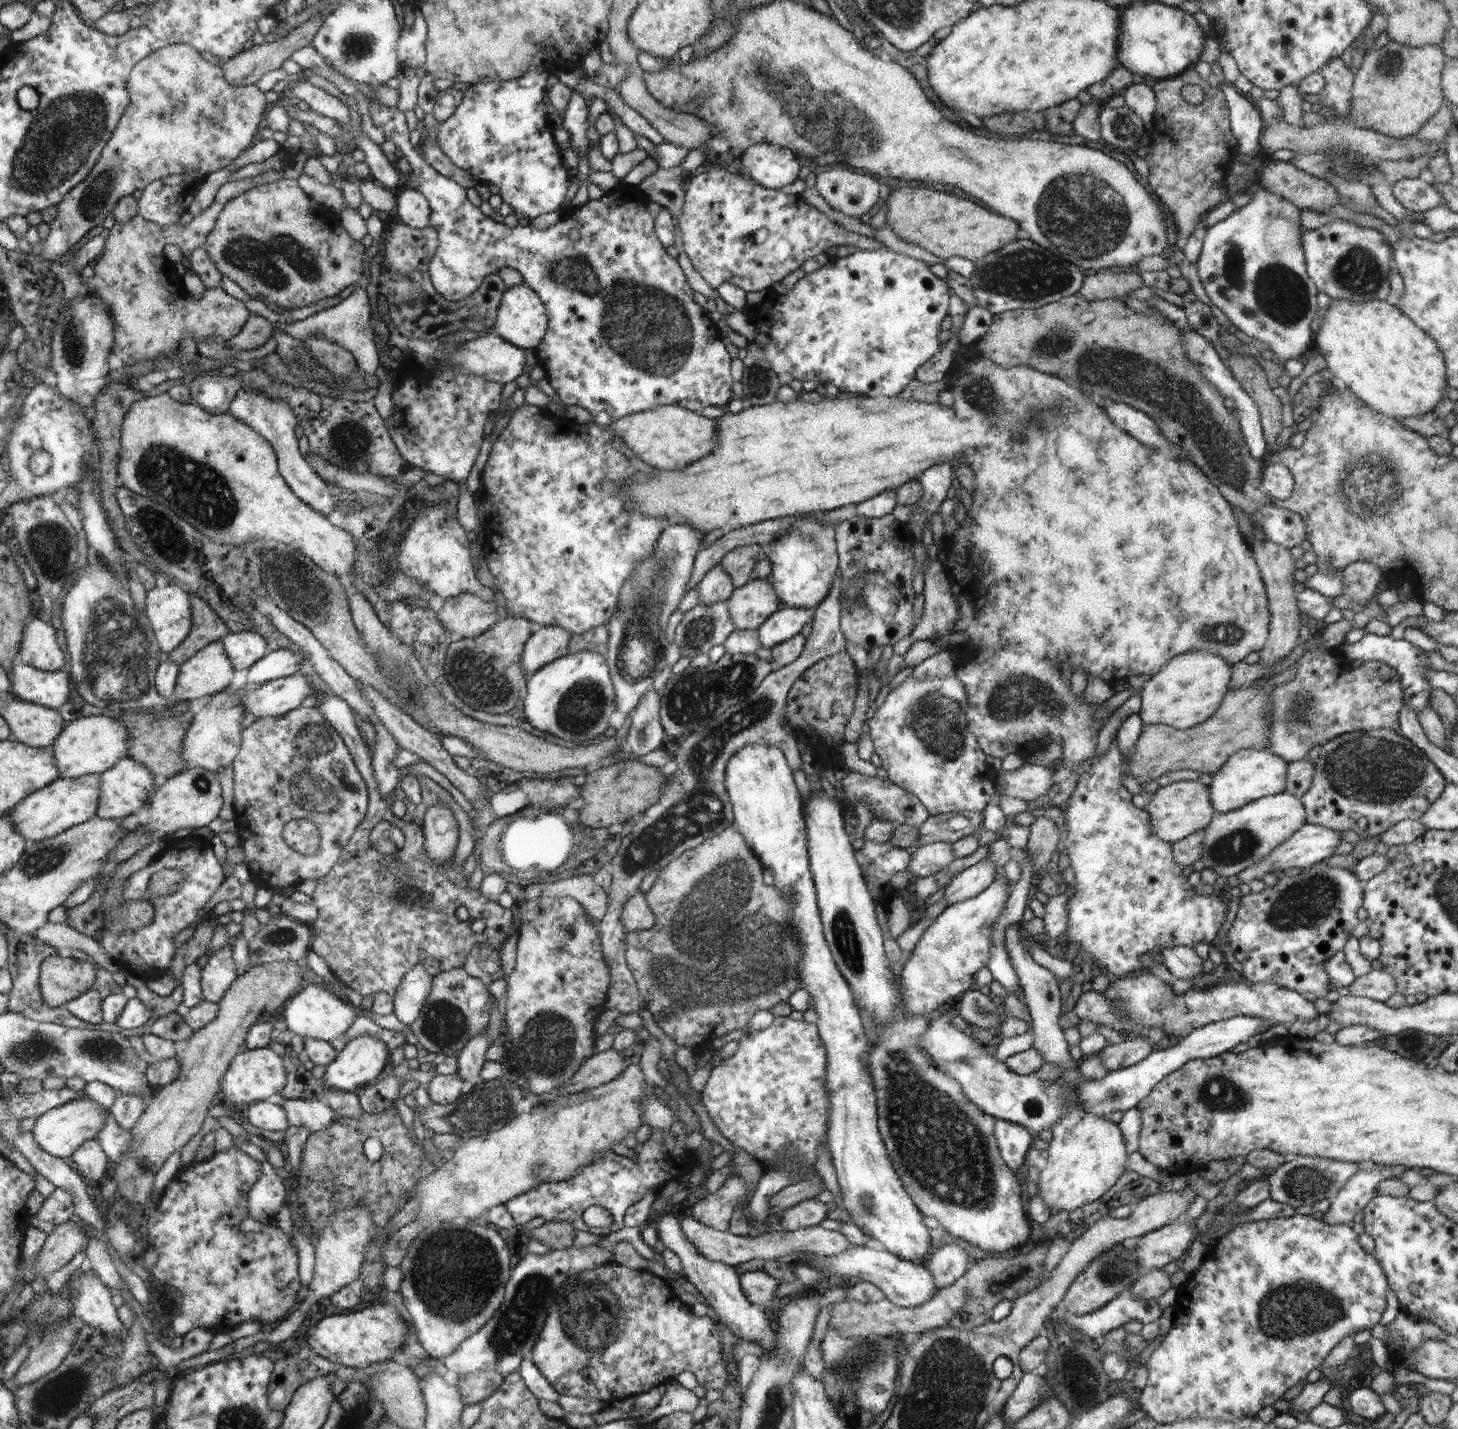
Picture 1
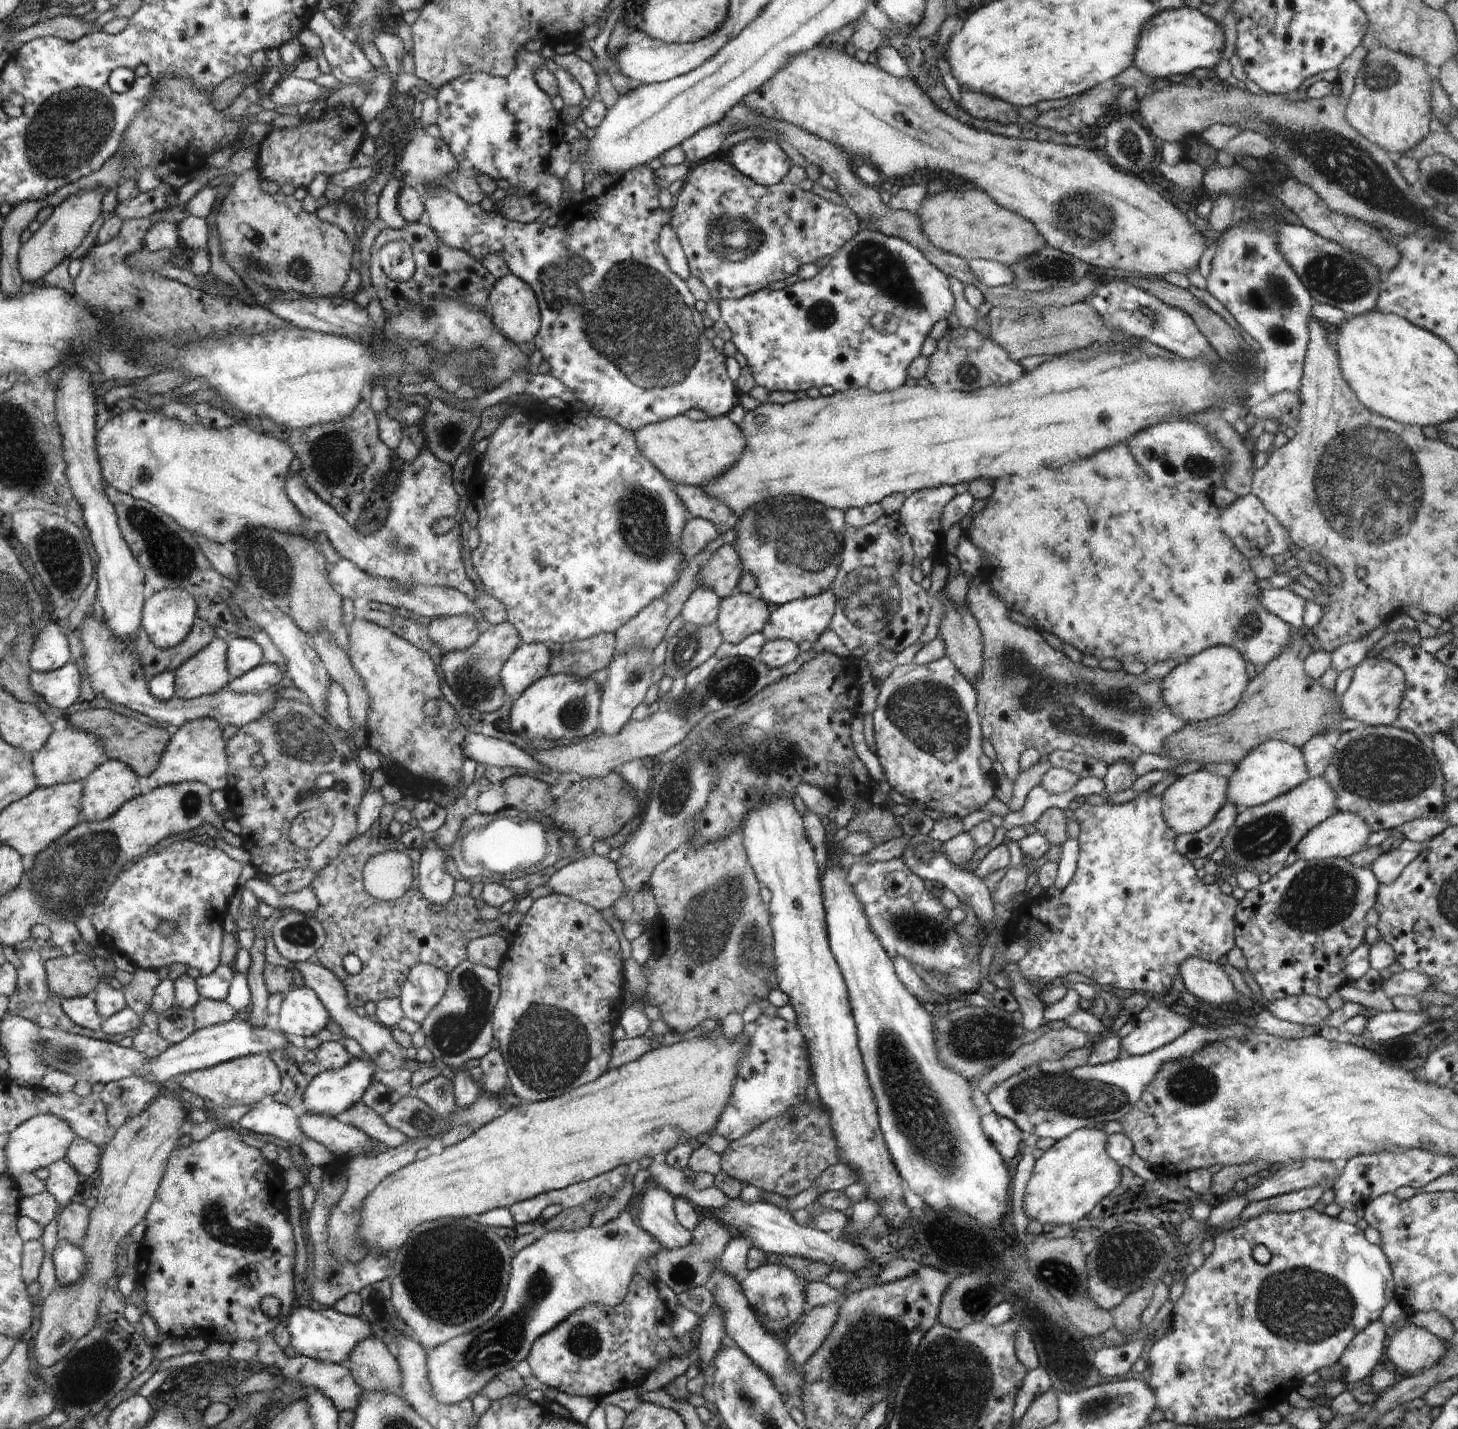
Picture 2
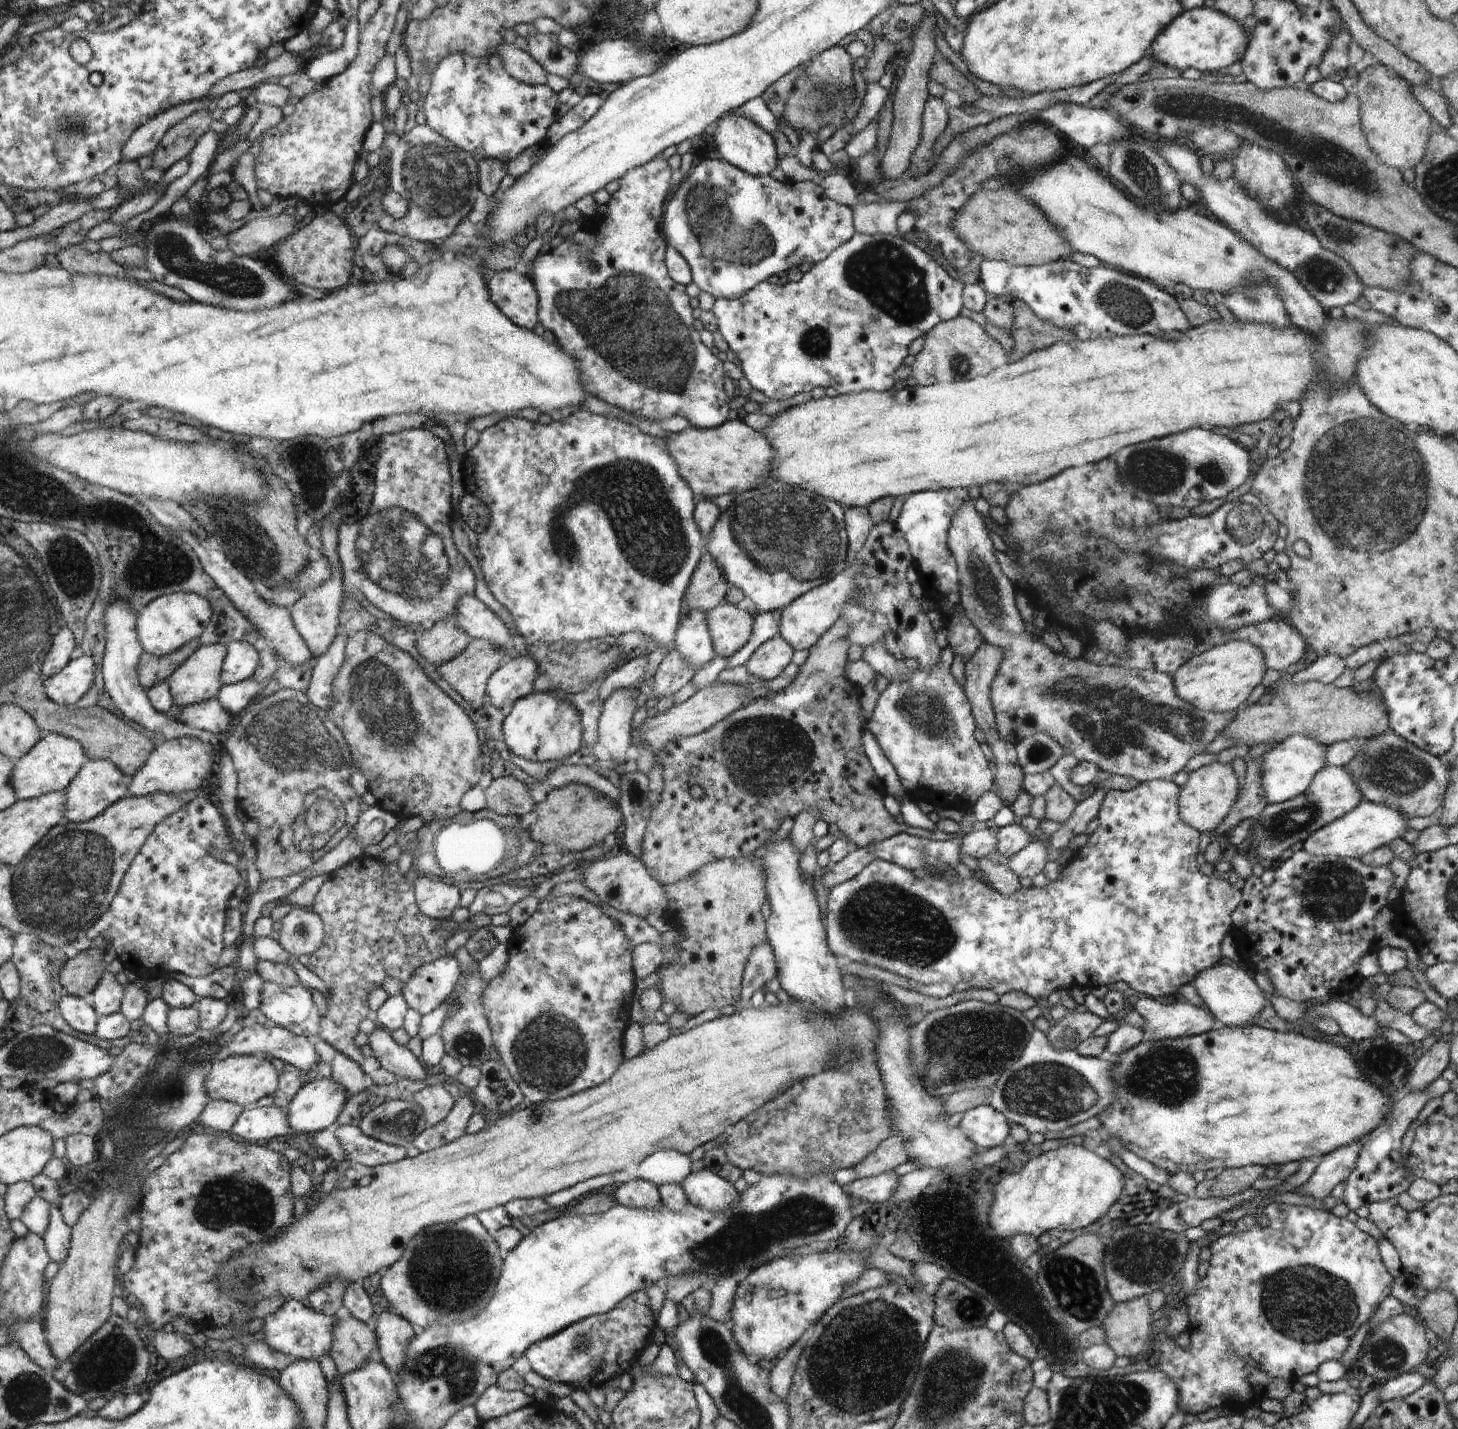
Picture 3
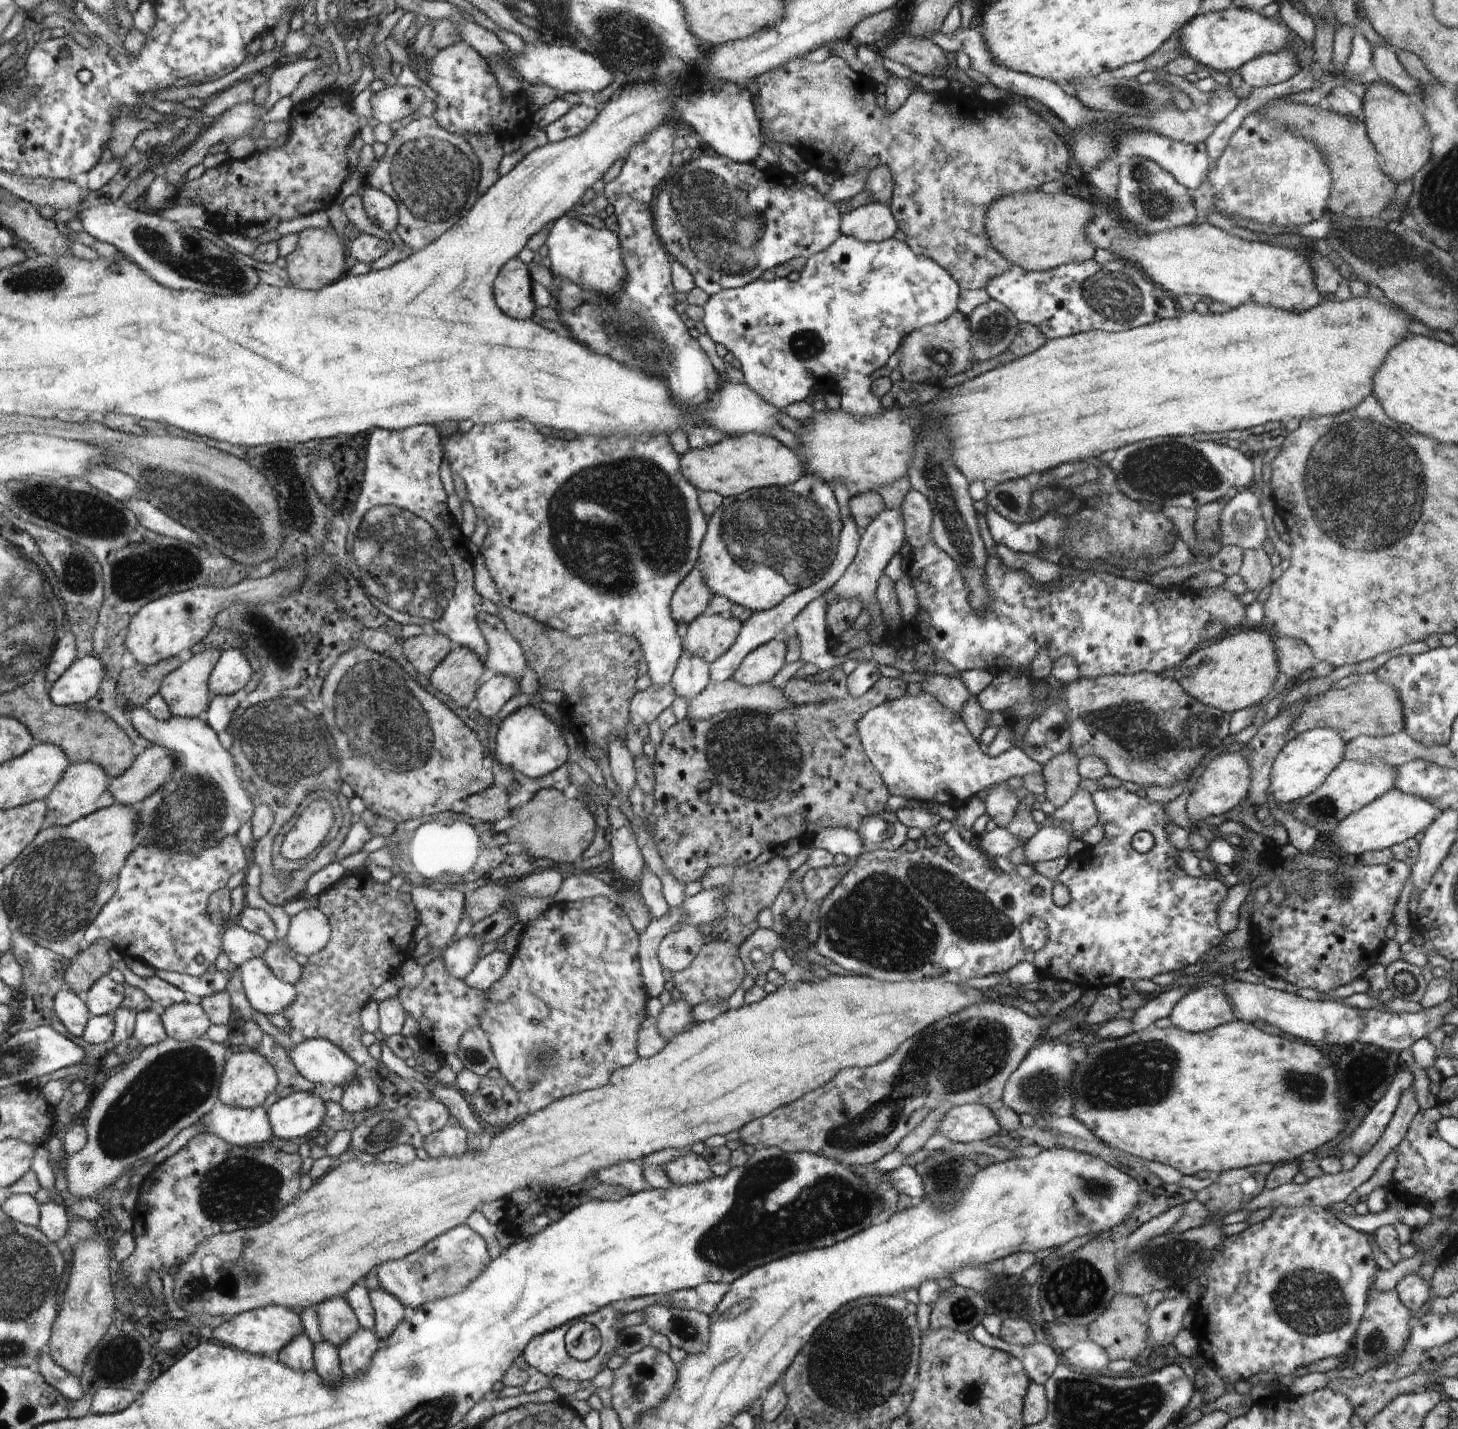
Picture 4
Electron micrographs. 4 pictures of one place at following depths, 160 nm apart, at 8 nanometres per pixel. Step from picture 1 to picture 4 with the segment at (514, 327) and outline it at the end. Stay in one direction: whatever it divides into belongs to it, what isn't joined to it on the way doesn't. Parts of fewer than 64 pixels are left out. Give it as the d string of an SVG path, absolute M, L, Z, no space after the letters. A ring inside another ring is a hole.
M508 260L504 263L493 284L493 295L496 304L508 312L508 316L518 320L528 320L534 314L534 300L532 300L532 282L526 263L518 260Z

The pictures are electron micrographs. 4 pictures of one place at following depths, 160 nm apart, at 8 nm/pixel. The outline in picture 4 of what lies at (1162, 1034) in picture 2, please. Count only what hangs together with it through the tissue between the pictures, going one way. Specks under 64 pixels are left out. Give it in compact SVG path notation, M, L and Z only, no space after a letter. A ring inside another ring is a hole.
M1216 982L1213 986L1203 986L1193 991L1190 990L1190 992L1186 992L1186 994L1172 1007L1167 1017L1170 1018L1172 1025L1176 1025L1178 1028L1191 1033L1215 1029L1234 1019L1232 1007L1227 999L1227 995L1217 986Z

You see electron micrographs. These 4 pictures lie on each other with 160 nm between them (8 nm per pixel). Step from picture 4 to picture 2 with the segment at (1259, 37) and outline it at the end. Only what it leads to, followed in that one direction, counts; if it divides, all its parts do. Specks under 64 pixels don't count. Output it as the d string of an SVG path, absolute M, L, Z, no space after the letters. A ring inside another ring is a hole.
M1182 6L1156 13L1143 27L1133 54L1133 65L1160 84L1190 76L1196 68L1212 69L1222 59L1225 34L1199 9Z

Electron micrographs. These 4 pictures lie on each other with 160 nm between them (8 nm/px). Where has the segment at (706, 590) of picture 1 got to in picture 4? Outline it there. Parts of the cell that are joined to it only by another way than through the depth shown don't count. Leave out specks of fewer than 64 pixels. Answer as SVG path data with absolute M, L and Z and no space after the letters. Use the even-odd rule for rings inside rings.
M683 649L670 681L676 689L677 696L683 696L689 701L711 682L709 662Z

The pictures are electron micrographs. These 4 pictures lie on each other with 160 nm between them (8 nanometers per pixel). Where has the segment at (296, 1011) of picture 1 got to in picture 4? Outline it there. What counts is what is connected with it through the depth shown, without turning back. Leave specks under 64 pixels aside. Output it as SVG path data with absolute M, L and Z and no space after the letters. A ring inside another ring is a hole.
M262 957L243 962L240 970L244 992L254 1011L266 1015L283 1014L295 1002L295 985L280 980Z

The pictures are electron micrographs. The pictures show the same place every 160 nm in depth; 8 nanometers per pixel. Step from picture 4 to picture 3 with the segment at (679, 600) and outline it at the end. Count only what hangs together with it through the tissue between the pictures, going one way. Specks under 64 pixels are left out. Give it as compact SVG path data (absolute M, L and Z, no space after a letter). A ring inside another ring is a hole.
M706 552L700 558L698 570L694 572L684 596L688 609L712 610L725 601L729 585L714 557Z

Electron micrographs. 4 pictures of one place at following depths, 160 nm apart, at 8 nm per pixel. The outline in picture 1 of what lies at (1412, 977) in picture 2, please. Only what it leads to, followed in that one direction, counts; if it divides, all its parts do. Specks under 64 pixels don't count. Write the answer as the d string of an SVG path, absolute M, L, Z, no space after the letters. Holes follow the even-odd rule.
M1372 969L1349 984L1349 994L1383 1003L1396 993L1395 980L1386 971Z

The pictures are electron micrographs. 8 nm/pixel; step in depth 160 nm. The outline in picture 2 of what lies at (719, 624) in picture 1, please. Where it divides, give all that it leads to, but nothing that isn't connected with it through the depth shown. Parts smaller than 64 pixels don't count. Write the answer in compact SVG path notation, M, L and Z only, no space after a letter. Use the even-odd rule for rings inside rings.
M716 621L709 625L684 623L668 641L664 663L665 676L674 680L686 676L713 656L723 642Z

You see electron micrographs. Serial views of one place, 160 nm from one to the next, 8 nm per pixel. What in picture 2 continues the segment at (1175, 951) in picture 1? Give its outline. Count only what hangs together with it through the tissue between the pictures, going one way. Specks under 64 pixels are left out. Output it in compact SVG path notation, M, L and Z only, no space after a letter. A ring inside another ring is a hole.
M1188 957L1180 963L1179 975L1185 990L1214 1007L1225 1008L1238 1005L1233 982L1219 965L1198 957Z

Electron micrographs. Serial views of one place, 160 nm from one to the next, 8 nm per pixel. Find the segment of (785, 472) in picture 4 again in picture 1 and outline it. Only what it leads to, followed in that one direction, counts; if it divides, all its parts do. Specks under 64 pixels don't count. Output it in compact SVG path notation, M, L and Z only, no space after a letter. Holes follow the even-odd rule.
M660 405L647 411L623 416L616 419L614 423L610 423L608 428L616 437L622 438L626 446L634 452L634 456L660 470L677 471L683 469L690 463L694 463L695 460L710 454L719 439L717 420L707 419L700 413L676 405Z

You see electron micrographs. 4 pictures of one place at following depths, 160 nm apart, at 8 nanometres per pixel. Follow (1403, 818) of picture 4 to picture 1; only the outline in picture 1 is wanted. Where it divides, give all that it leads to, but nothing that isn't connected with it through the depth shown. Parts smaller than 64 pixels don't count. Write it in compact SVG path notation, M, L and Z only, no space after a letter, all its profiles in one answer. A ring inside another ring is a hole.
M1304 823L1295 833L1290 835L1289 839L1286 839L1282 844L1279 844L1267 858L1263 858L1257 863L1251 864L1244 870L1241 870L1236 878L1232 880L1232 884L1240 884L1242 882L1249 884L1249 882L1253 880L1262 881L1262 878L1264 878L1268 872L1280 872L1280 874L1283 875L1284 870L1287 868L1306 869L1316 863L1322 862L1330 855L1333 855L1333 852L1341 841L1339 832L1327 829L1320 825Z

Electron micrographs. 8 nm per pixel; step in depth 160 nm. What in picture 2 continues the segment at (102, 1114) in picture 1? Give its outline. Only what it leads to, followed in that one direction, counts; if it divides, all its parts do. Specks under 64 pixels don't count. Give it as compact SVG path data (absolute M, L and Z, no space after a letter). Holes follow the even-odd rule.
M48 1113L27 1120L10 1134L7 1150L8 1174L16 1180L26 1172L36 1172L38 1168L51 1167L54 1163L68 1158L72 1143L78 1138L76 1129L64 1117Z

